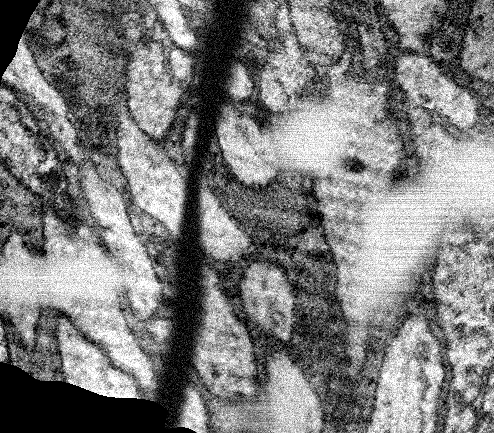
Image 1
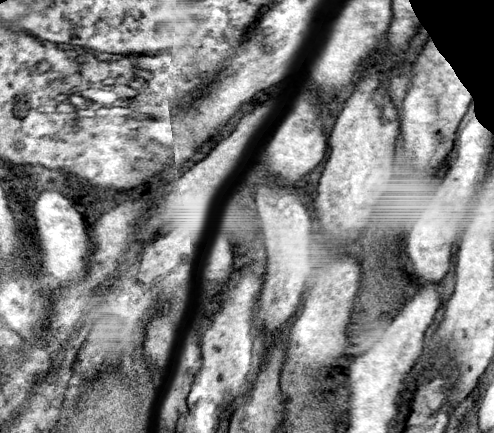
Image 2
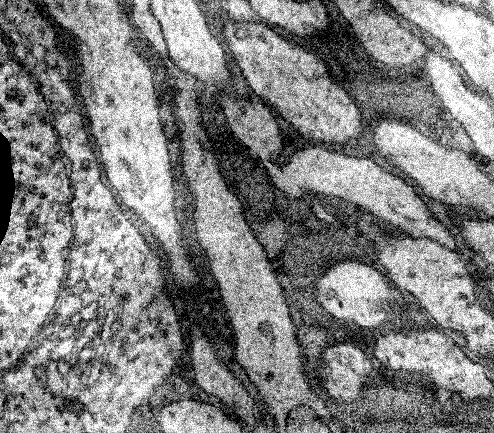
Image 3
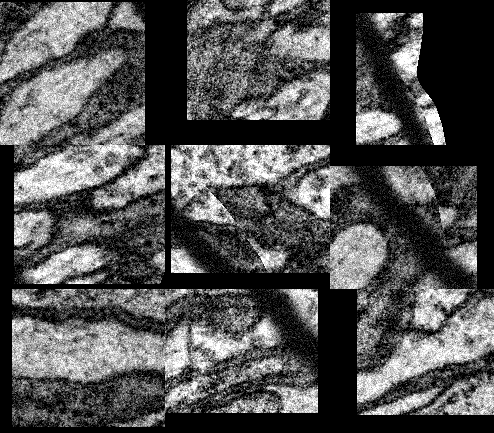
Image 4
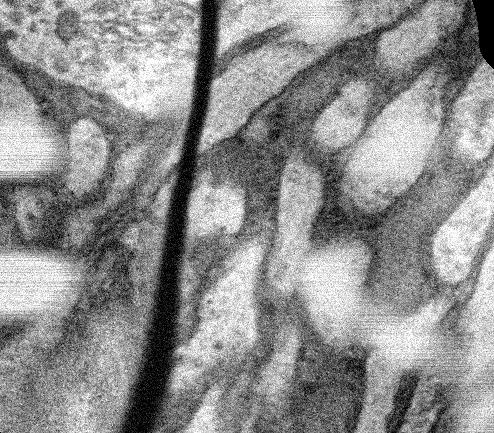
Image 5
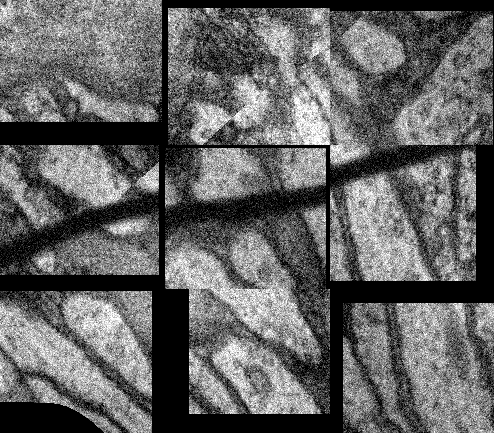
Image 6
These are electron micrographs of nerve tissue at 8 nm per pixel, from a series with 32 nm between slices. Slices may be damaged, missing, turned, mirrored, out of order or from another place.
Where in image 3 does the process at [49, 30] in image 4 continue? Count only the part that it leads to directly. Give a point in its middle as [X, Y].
[360, 181]

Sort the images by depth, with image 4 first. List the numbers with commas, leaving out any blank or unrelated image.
4, 1, 3, 2, 5, 6

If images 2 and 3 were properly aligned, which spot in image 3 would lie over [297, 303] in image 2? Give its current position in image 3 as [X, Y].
[400, 182]

